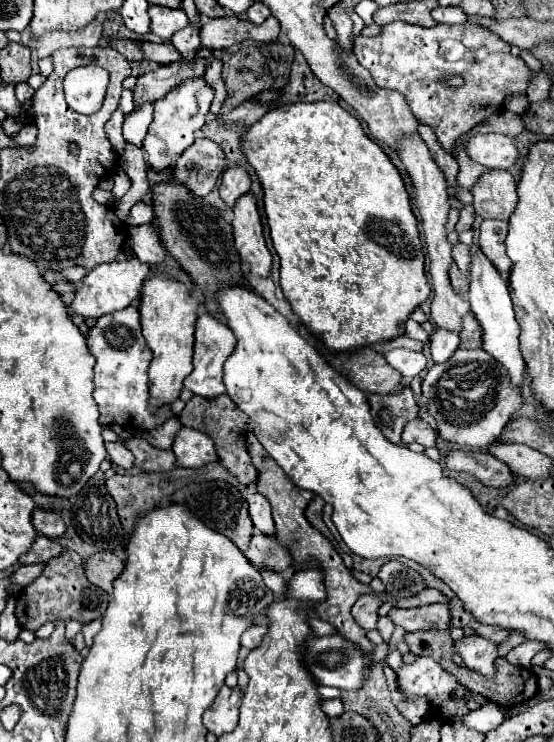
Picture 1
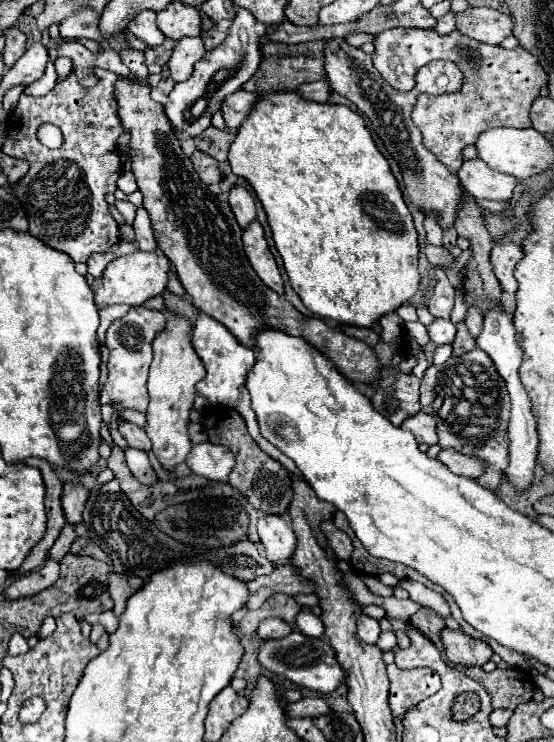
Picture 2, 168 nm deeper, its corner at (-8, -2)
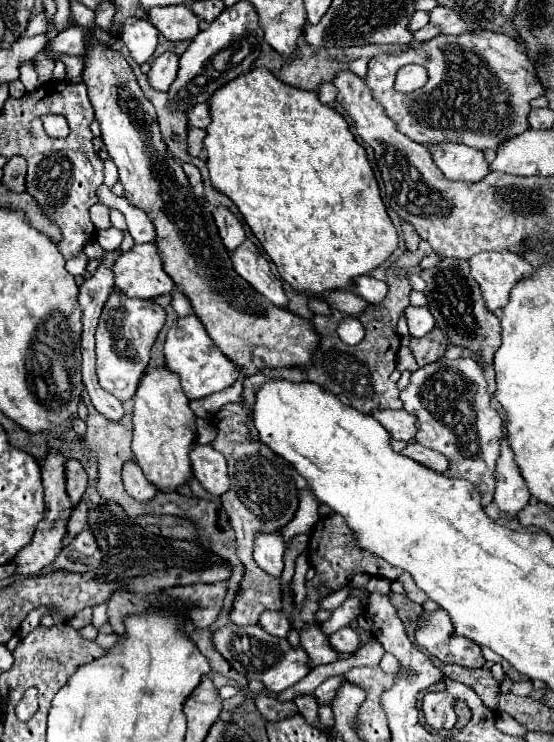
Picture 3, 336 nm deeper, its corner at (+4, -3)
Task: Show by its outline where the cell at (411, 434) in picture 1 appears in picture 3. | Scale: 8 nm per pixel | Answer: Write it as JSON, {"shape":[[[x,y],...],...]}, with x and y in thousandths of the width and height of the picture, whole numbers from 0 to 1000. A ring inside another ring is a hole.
{"shape":[[[682,553],[675,563],[708,585],[711,593],[747,593],[751,585],[751,561],[729,553]]]}

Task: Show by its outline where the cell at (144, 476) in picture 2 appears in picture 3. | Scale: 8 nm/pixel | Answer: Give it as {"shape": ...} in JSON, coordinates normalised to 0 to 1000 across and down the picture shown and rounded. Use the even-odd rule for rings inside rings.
{"shape":[[[300,493],[271,496],[249,518],[249,528],[242,534],[238,569],[242,569],[238,609],[253,628],[242,620],[224,625],[220,650],[227,663],[253,677],[267,677],[271,671],[278,671],[282,655],[296,663],[307,663],[307,660],[318,660],[318,655],[339,650],[347,644],[339,609],[347,606],[354,596],[354,588],[350,588],[354,574],[350,574],[350,555],[343,553],[339,536],[332,534],[325,520],[325,507],[314,507],[314,501],[303,501]]]}

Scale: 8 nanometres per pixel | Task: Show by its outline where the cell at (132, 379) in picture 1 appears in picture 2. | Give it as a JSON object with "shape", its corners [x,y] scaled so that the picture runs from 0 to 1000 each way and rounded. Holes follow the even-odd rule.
{"shape":[[[238,414],[224,427],[202,433],[191,449],[191,468],[199,473],[199,484],[195,484],[195,513],[181,532],[184,546],[199,546],[202,540],[209,540],[220,549],[264,557],[267,549],[264,511],[267,495],[274,489],[274,460],[296,443],[296,438],[300,438],[296,422],[264,414]]]}

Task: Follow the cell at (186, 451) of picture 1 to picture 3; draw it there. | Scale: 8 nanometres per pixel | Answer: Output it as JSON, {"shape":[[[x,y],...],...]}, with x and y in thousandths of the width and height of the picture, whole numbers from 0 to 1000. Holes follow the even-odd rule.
{"shape":[[[354,598],[343,609],[343,625],[350,644],[368,655],[372,663],[397,668],[412,660],[415,644],[408,633],[408,617],[379,598]]]}

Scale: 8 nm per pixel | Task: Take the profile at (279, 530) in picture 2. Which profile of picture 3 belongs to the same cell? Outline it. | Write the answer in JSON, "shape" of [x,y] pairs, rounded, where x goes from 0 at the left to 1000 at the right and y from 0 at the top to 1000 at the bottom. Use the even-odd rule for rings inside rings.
{"shape":[[[462,717],[458,728],[458,755],[487,776],[505,776],[513,768],[513,741],[516,730],[505,717]]]}

